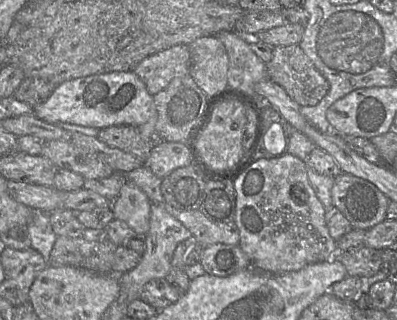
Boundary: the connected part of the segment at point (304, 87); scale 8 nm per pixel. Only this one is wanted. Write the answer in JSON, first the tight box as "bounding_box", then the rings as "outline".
{"bounding_box":[266,44,329,107],"outline":[[[299,44],[273,47],[273,57],[266,68],[268,77],[284,88],[289,97],[301,107],[317,105],[329,92],[329,82]]]}

